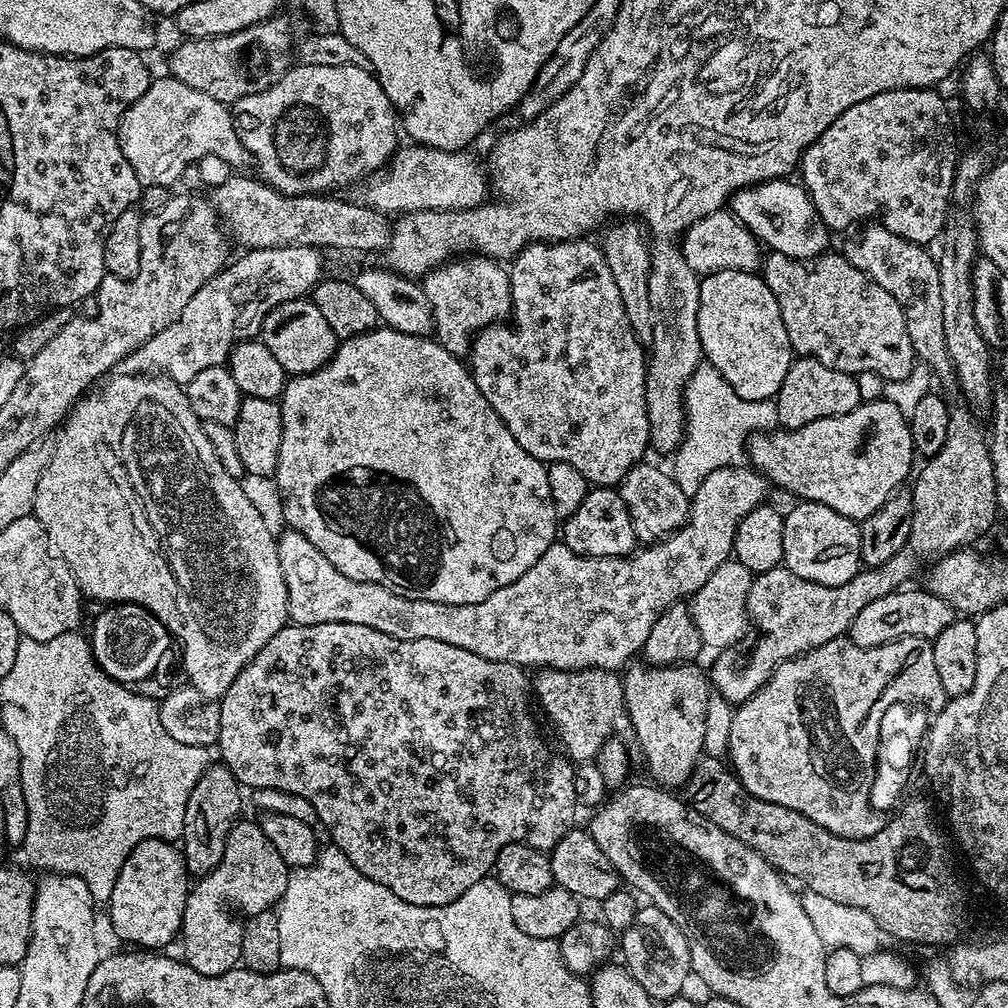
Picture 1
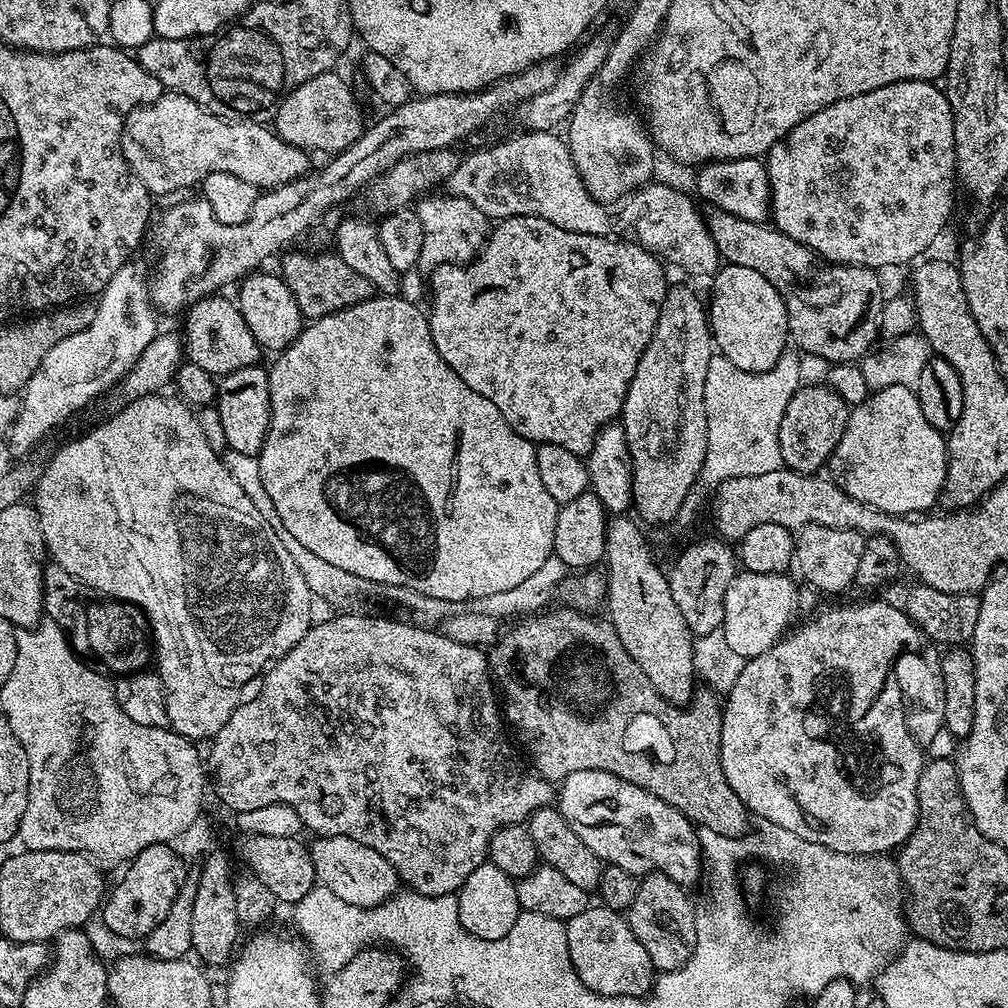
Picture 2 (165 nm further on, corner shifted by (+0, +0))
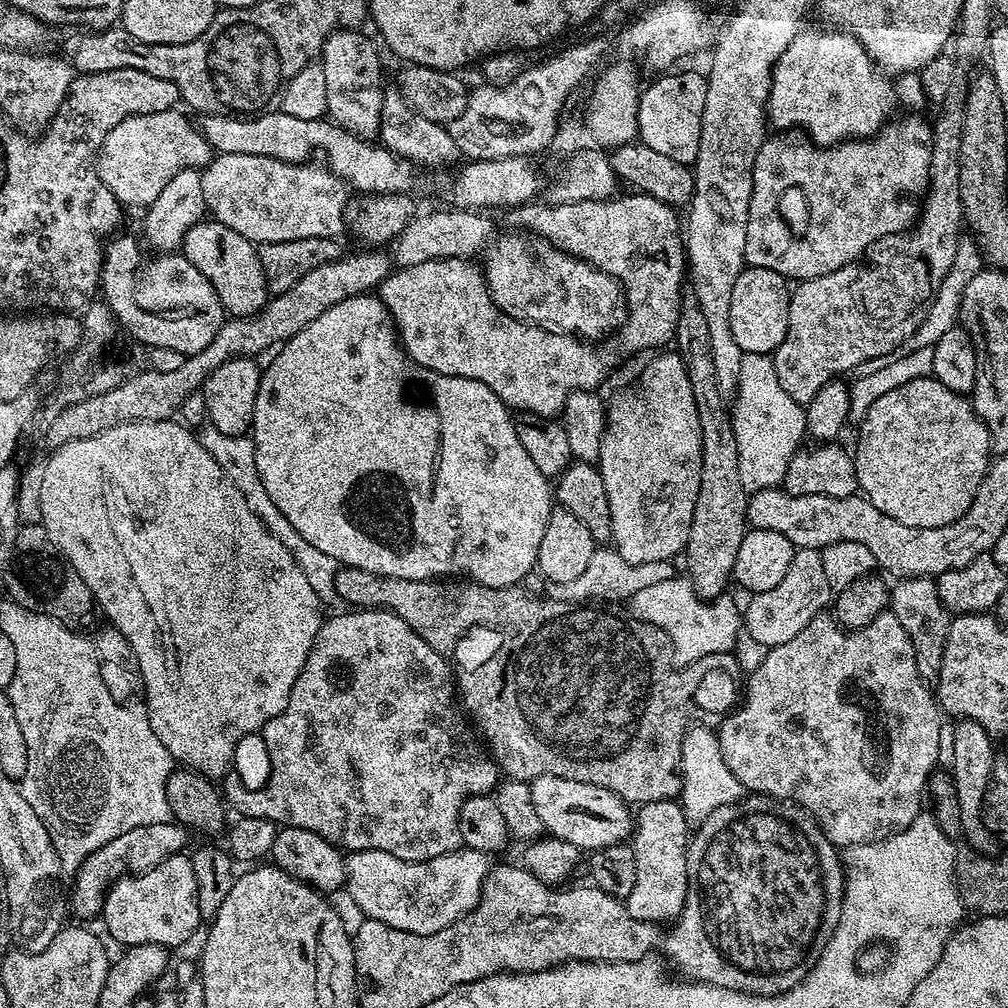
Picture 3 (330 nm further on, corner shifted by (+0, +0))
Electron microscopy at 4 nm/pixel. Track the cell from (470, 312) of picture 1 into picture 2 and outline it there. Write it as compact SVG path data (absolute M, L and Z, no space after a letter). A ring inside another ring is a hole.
M424 194L415 201L414 211L422 222L422 254L419 271L430 274L443 264L466 264L484 248L490 231L490 217L482 214L465 196Z

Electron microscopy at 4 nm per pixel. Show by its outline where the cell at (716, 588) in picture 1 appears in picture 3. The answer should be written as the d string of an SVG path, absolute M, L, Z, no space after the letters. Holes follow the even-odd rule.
M797 548L786 578L774 586L774 590L755 593L742 612L742 624L753 640L763 644L765 649L790 642L810 621L825 611L833 599L834 593L830 582L826 582L826 573L822 570L822 558L814 548Z

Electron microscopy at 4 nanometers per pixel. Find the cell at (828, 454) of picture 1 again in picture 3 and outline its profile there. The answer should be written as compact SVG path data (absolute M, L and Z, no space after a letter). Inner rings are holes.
M931 375L918 377L878 398L869 406L858 429L860 433L854 447L856 483L864 499L878 506L882 514L890 514L890 518L902 522L902 526L933 528L946 526L970 510L988 473L993 451L988 427L972 409L972 401L967 395L946 390L946 386L933 380Z

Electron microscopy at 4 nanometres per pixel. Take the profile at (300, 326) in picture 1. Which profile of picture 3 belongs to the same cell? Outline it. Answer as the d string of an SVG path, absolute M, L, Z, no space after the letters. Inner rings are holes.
M211 218L201 220L186 234L182 255L190 262L194 262L194 266L198 266L202 274L206 274L210 286L214 286L229 317L253 316L263 310L268 303L270 293L260 265L257 245L242 238L242 234L230 230L230 226L222 226Z

